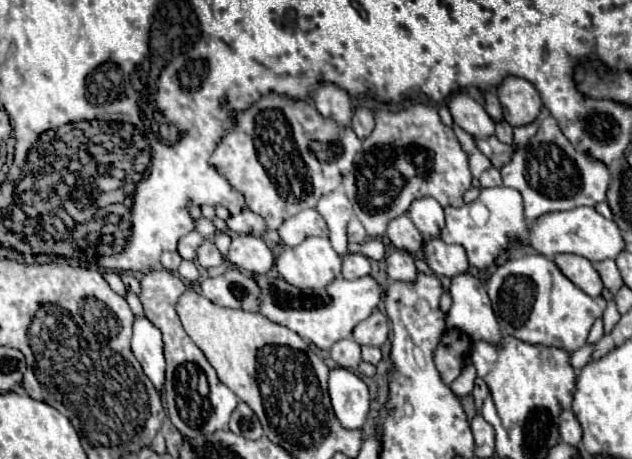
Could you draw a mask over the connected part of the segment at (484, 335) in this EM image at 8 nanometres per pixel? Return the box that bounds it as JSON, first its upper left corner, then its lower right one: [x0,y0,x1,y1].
[447,272,503,342]

